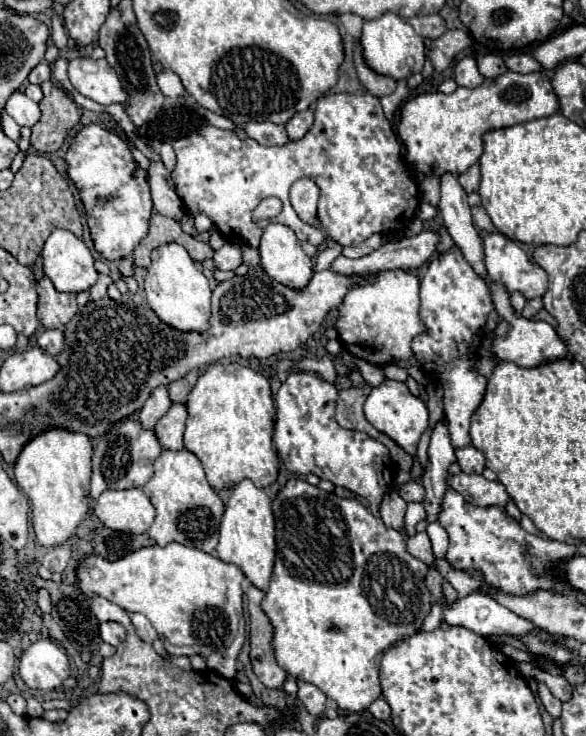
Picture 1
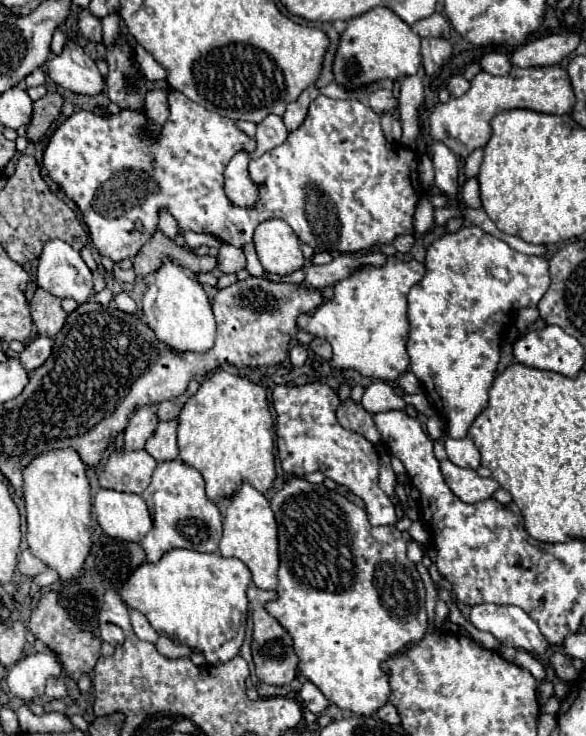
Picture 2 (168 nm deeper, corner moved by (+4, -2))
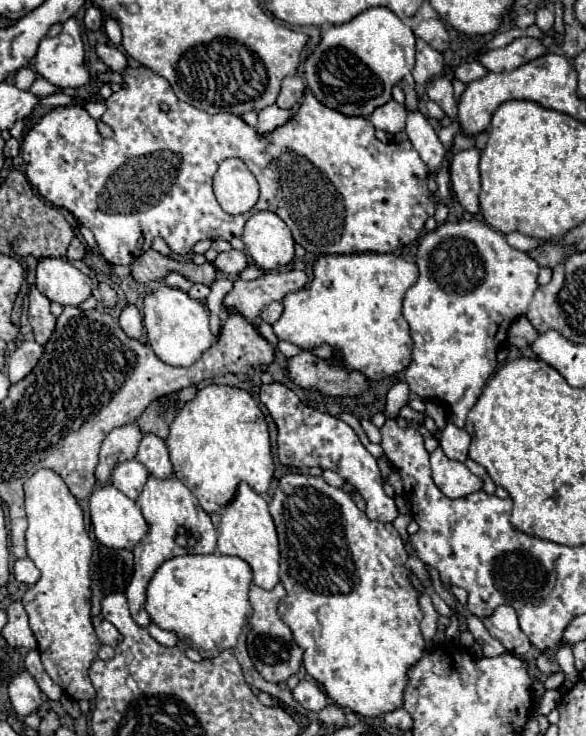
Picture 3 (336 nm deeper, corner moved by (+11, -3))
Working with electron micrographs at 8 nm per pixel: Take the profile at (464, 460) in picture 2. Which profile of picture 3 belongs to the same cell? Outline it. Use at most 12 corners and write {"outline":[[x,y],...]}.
{"outline":[[452,421],[442,431],[440,447],[448,459],[466,461],[472,437]]}

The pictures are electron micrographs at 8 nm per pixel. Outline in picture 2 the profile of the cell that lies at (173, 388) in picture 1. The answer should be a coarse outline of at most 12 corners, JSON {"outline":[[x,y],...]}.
{"outline":[[191,382],[183,396],[157,404],[159,420],[177,418],[185,400],[199,386]]}

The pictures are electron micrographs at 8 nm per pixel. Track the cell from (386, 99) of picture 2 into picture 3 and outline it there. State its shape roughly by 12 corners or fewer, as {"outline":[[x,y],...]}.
{"outline":[[388,101],[370,115],[370,123],[390,135],[404,131],[406,107]]}

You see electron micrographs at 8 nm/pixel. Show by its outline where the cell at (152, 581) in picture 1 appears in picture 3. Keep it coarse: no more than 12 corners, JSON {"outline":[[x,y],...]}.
{"outline":[[220,553],[172,557],[146,611],[202,657],[236,646],[252,569]]}

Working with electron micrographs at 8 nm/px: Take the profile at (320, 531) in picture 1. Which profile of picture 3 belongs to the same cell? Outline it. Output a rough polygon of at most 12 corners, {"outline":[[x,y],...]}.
{"outline":[[324,477],[270,501],[282,621],[344,709],[404,703],[420,593]]}

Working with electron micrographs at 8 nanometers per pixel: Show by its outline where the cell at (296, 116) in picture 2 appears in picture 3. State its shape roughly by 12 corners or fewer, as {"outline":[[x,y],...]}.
{"outline":[[298,75],[282,81],[276,103],[288,109],[306,91]]}

